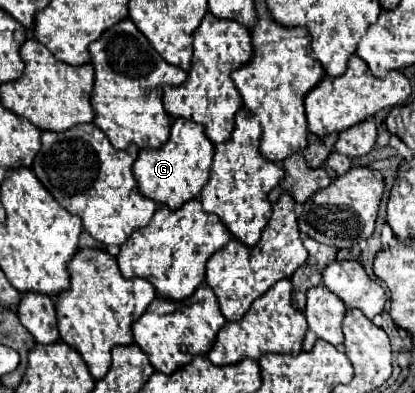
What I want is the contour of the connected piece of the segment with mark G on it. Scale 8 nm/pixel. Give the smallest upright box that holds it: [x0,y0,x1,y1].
[133,119,215,209]

